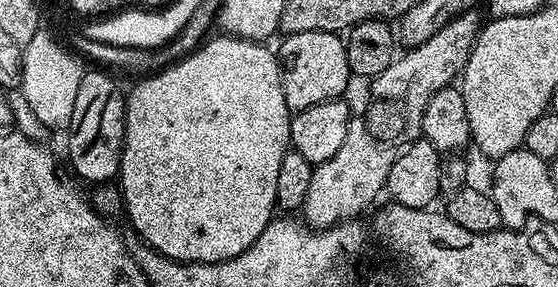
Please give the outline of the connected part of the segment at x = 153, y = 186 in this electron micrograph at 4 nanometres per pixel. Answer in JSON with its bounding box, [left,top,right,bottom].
[117,36,293,263]

